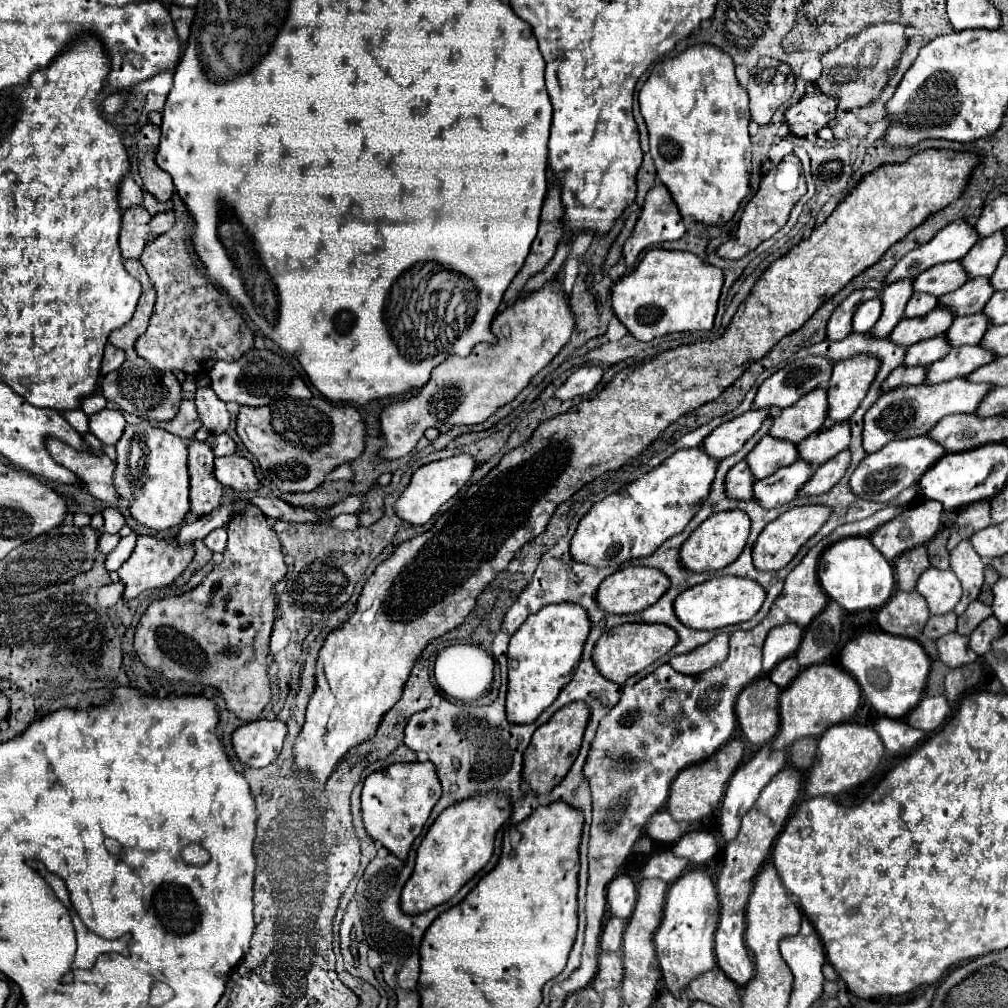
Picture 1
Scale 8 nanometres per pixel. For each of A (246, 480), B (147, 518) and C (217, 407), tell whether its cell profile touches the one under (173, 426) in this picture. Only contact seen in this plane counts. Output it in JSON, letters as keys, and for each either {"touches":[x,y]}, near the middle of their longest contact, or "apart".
{"A":"apart","B":{"touches":[168,431]},"C":{"touches":[197,412]}}

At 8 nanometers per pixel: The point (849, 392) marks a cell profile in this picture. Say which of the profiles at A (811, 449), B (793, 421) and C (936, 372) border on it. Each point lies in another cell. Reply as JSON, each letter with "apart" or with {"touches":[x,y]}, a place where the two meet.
{"A":{"touches":[838,423]},"B":{"touches":[826,405]},"C":"apart"}

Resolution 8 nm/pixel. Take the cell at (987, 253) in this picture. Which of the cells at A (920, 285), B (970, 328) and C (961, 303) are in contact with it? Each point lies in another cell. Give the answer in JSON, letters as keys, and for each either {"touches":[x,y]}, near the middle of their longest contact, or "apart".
{"A":{"touches":[964,269]},"B":"apart","C":{"touches":[979,276]}}

